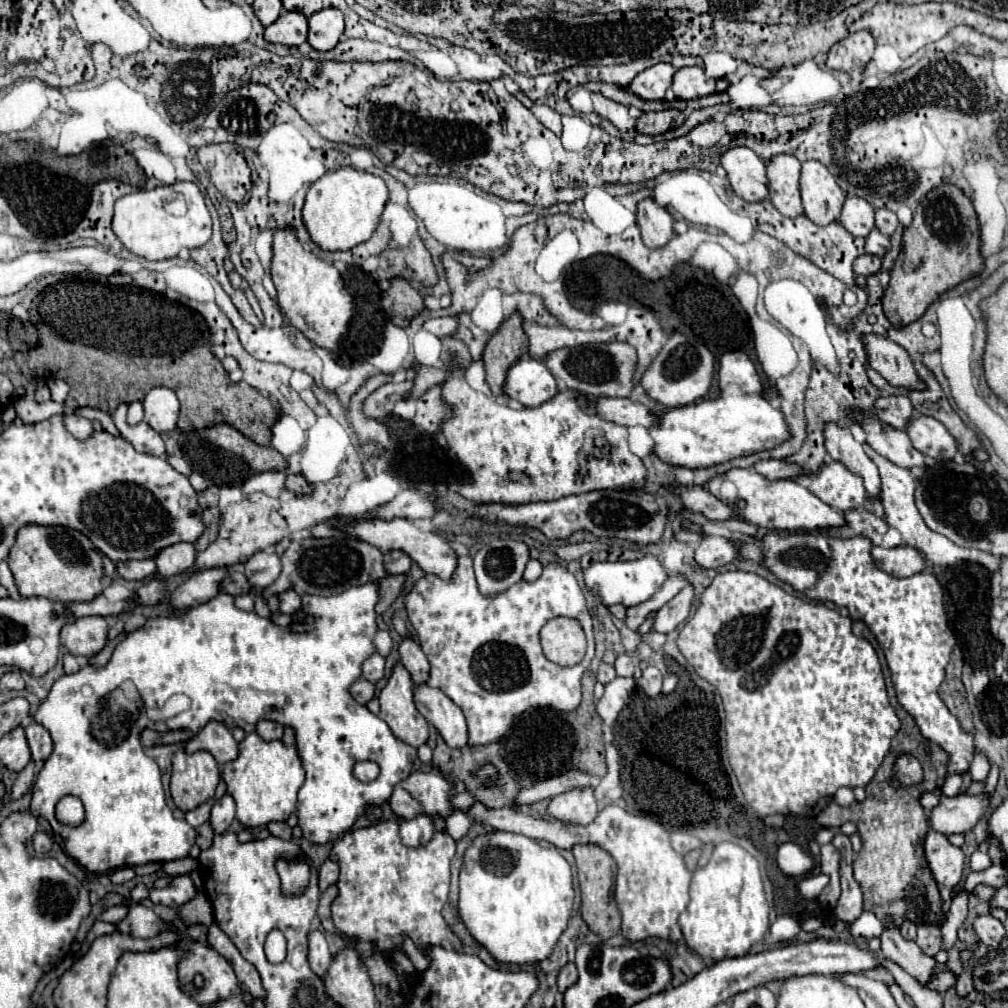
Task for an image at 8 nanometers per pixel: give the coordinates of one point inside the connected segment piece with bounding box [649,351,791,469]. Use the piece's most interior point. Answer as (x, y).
(704, 434)

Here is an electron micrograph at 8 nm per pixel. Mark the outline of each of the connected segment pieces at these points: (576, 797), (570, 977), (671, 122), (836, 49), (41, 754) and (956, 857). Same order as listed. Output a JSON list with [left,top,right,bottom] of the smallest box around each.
[[547,789,597,825],[559,963,577,993],[637,109,685,135],[827,31,873,73],[25,723,53,761],[923,831,963,889]]

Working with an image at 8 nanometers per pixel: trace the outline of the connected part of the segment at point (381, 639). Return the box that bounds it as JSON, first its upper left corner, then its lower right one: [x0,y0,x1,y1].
[375,631,393,655]

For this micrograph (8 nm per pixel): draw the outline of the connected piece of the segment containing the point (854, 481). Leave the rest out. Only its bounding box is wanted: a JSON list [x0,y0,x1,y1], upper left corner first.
[807,461,867,511]

